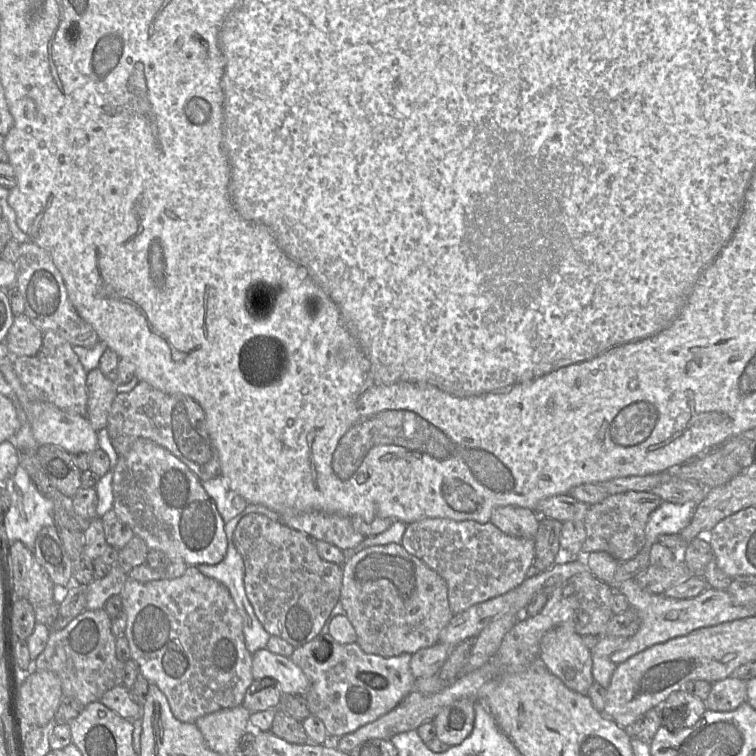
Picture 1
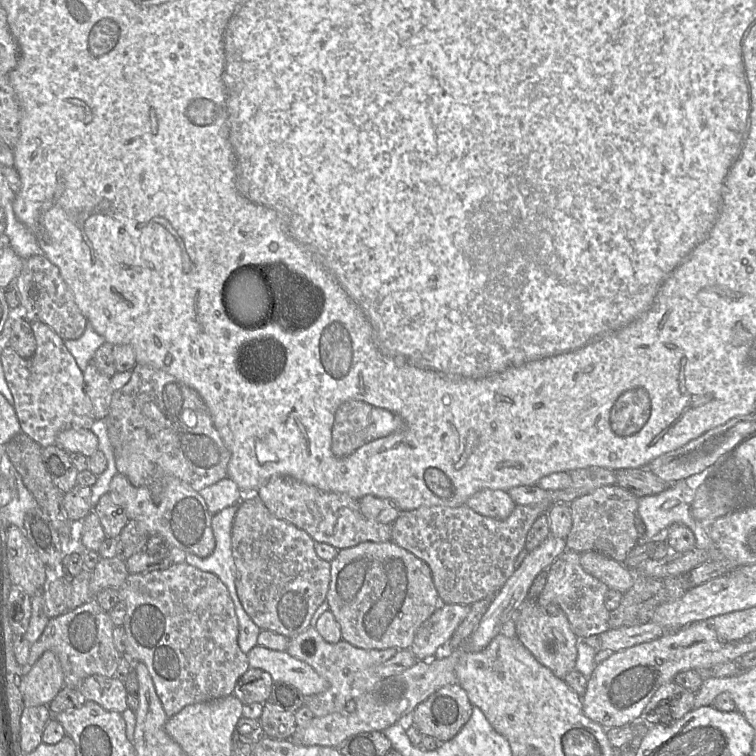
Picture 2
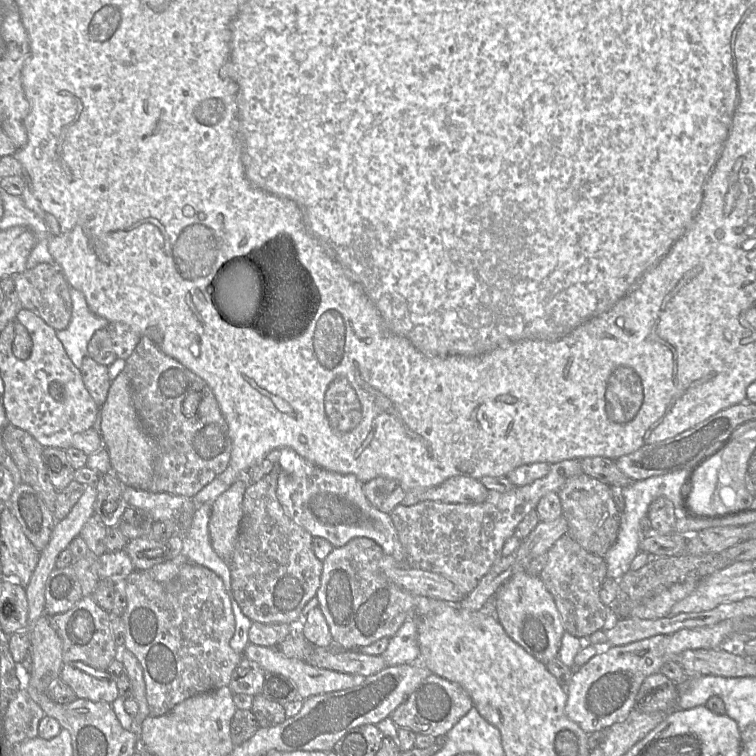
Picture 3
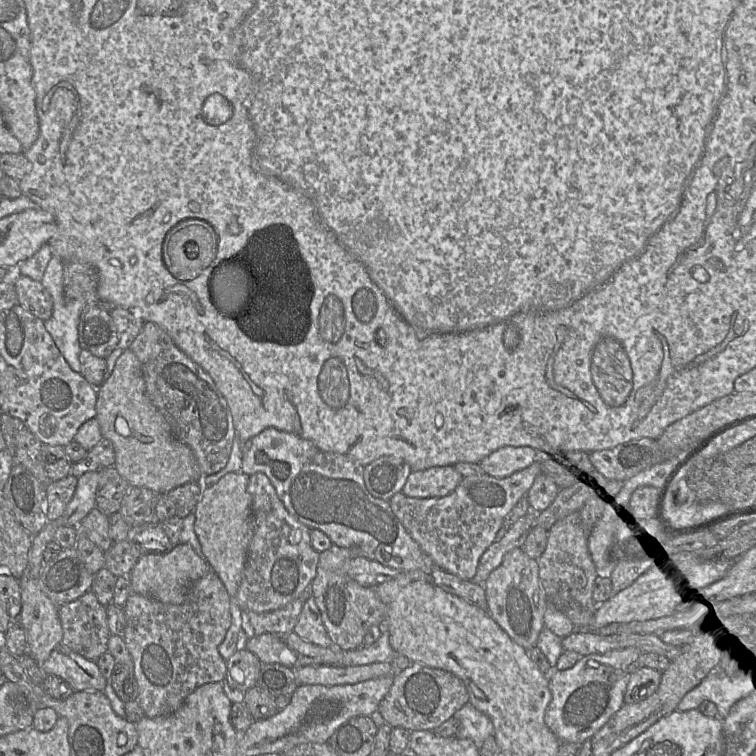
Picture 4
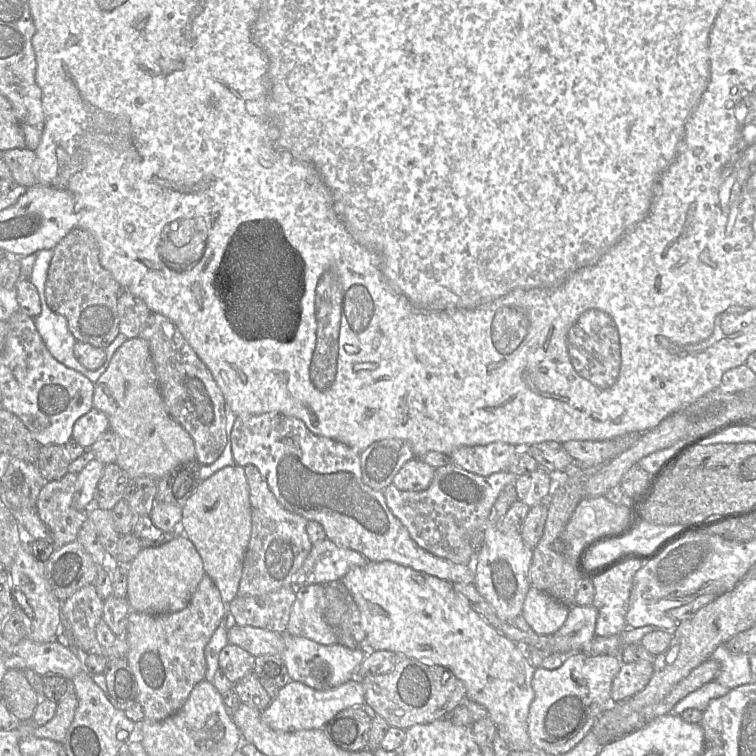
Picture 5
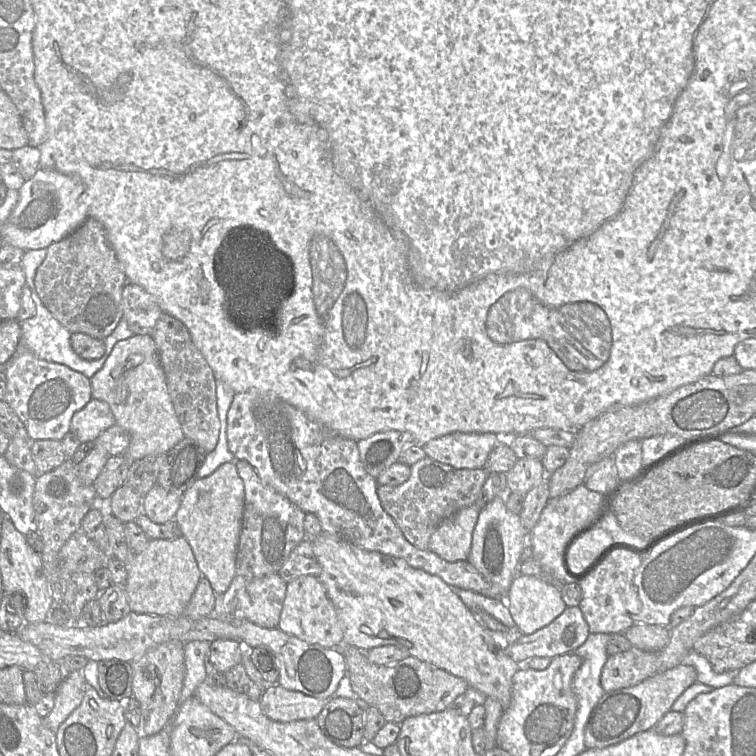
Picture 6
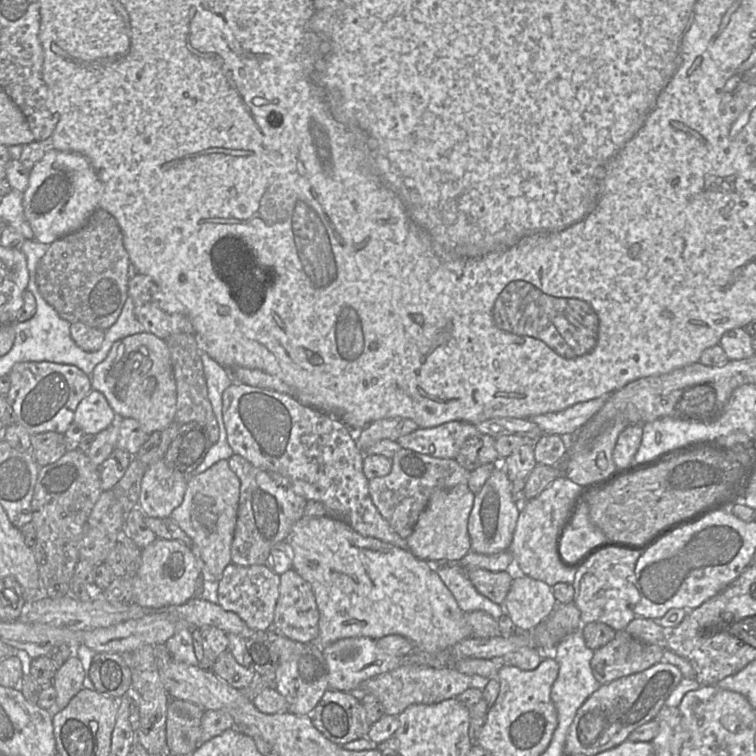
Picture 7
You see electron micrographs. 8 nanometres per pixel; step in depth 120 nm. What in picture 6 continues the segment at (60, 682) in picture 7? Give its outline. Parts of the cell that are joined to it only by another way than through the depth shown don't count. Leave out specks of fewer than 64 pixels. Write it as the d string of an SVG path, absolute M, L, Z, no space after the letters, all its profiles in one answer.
M82 671L69 673L55 692L54 707L43 718L44 725L56 733L59 726L81 704L85 691L86 680Z

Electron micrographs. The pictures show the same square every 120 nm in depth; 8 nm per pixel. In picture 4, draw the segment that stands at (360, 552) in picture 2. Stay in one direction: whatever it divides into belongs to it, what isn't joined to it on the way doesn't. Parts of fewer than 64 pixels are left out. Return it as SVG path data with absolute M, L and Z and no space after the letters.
M332 545L319 554L319 563L309 591L320 611L332 646L351 651L362 646L367 631L379 626L387 616L387 607L371 587L365 587L348 576L350 561L359 556L355 550Z

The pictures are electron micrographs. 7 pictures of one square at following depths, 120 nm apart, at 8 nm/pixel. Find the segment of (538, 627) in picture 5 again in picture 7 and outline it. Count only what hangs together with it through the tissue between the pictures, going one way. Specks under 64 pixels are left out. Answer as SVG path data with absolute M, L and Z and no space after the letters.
M516 574L503 607L520 631L530 631L558 606L552 587L545 582Z

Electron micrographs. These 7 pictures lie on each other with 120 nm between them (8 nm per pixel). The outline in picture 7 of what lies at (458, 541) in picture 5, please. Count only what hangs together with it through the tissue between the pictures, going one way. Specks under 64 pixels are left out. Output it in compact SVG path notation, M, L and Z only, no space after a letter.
M401 448L391 460L392 468L388 475L369 480L369 494L382 517L403 539L412 534L434 492L467 485L470 476L470 472L455 459L437 458L407 448Z

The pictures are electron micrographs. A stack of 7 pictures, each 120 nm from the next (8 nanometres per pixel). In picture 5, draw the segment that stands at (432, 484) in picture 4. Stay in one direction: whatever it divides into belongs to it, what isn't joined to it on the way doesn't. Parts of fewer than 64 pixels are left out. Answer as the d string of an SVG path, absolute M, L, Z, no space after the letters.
M408 460L395 475L392 484L402 491L423 491L429 487L435 469L420 460Z

